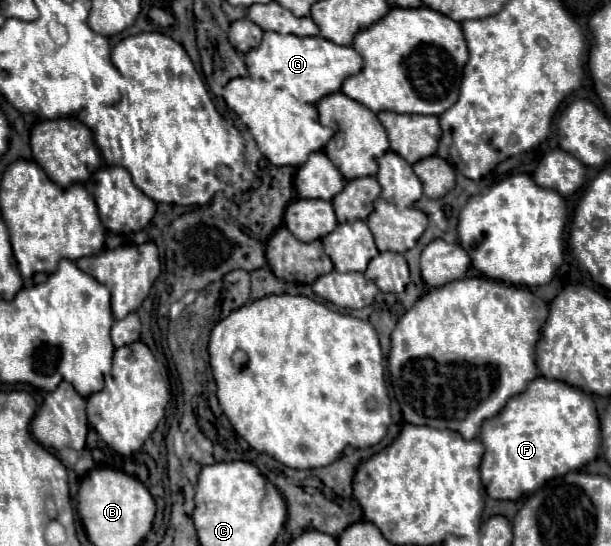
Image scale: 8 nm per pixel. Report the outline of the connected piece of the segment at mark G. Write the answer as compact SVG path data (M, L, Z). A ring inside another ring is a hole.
M264 32L260 48L254 48L250 54L246 54L246 68L254 78L288 90L296 100L316 104L326 94L338 92L348 76L362 70L362 56L352 46L338 46L322 36L300 38L294 34Z

